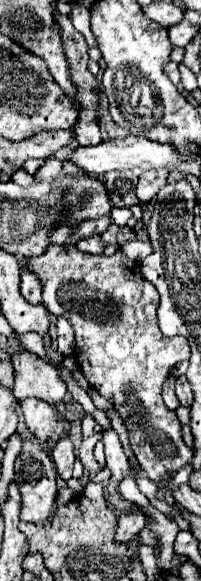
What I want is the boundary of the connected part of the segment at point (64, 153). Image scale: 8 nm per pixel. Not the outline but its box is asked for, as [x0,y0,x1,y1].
[50,128,80,160]

